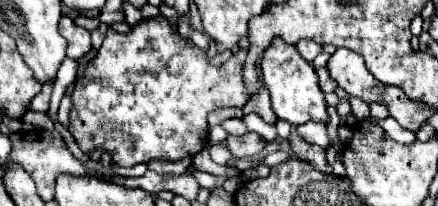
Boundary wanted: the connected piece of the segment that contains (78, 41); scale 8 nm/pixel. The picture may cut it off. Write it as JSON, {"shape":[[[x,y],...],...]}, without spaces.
{"shape":[[[70,17],[60,19],[60,35],[68,41],[66,55],[70,59],[80,59],[84,53],[92,49],[90,45],[90,33],[82,27],[78,27]]]}

